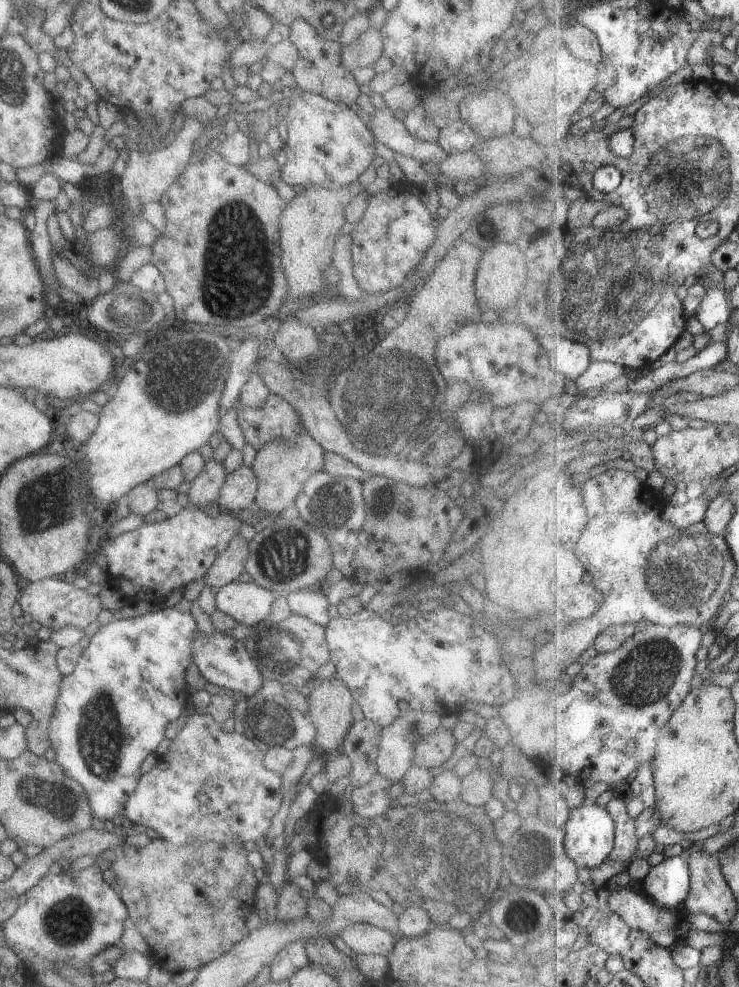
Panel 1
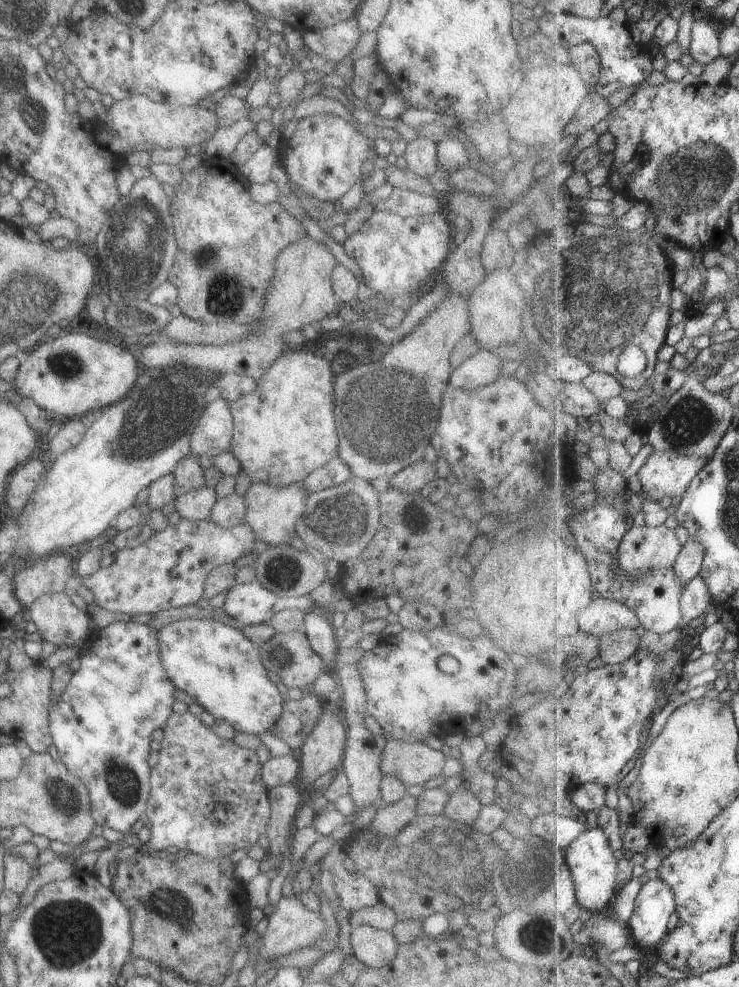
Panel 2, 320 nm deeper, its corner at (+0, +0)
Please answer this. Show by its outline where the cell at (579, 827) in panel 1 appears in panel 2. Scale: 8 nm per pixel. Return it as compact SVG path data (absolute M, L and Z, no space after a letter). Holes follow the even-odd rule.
M597 824L588 825L587 830L566 851L566 862L576 882L578 901L576 917L578 919L606 912L611 906L619 886L617 858L615 858L614 848L609 842L609 837L605 834L604 829L597 826Z

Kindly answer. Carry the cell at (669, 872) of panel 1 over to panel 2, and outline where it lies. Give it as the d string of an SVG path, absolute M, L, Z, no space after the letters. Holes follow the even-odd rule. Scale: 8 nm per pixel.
M659 876L647 881L636 900L633 916L628 920L633 942L645 948L655 948L669 932L669 918L677 910L675 891Z

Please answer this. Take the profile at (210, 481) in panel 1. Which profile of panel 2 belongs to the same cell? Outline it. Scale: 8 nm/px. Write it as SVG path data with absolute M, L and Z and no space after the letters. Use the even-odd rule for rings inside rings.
M199 486L174 498L175 511L181 518L191 520L208 519L213 504L217 501L215 490L209 486Z

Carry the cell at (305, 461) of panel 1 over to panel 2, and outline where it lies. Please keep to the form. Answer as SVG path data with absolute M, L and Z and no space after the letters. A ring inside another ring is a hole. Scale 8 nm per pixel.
M251 482L242 496L245 504L245 514L242 523L251 528L254 536L266 545L296 544L294 527L297 518L303 514L305 490L301 482L293 482L286 486L271 486L265 482Z

